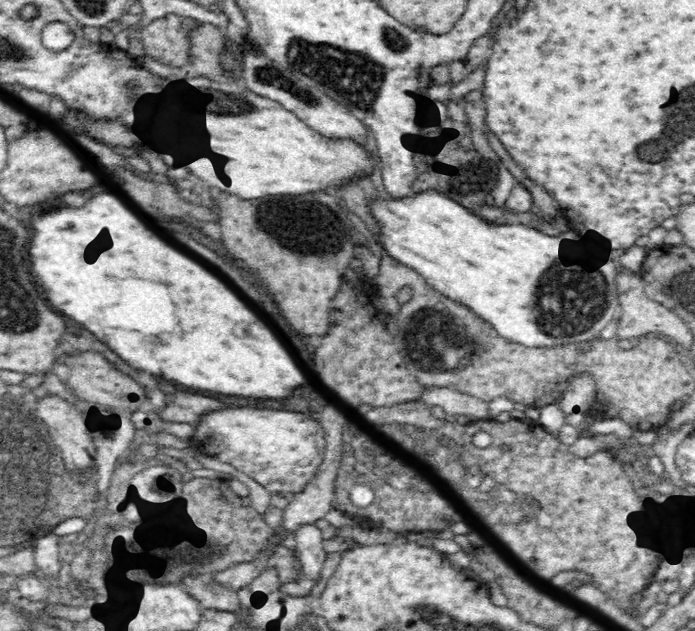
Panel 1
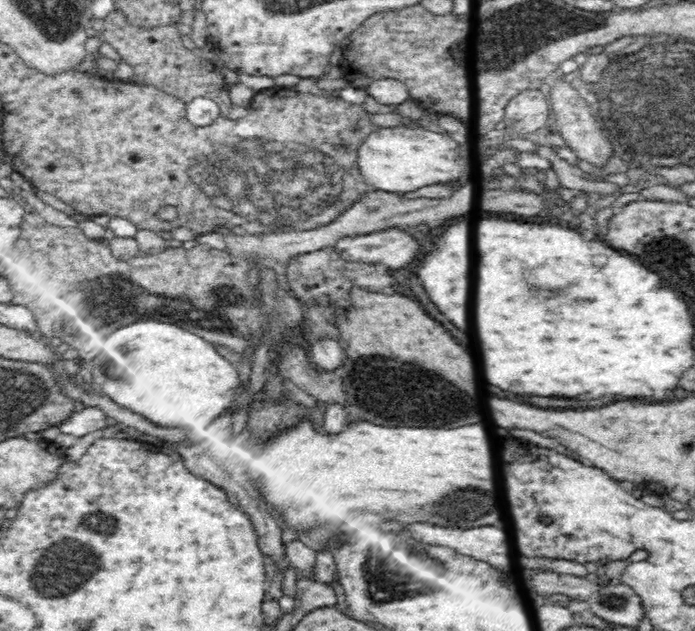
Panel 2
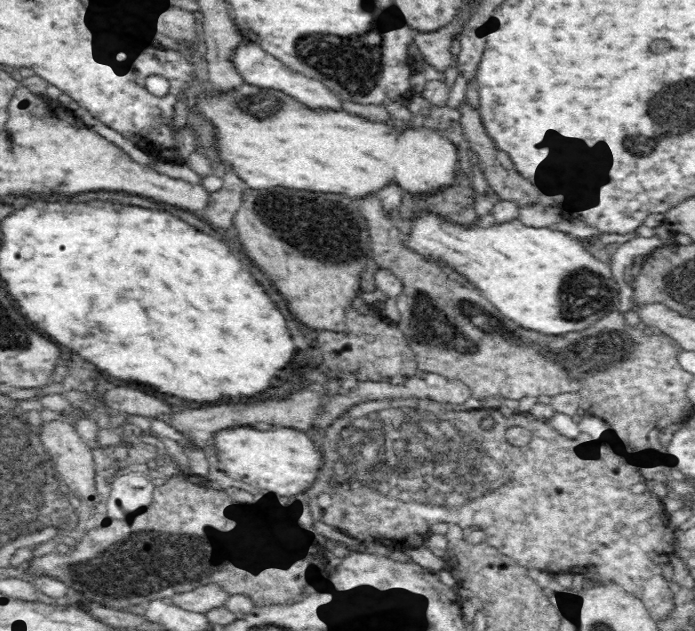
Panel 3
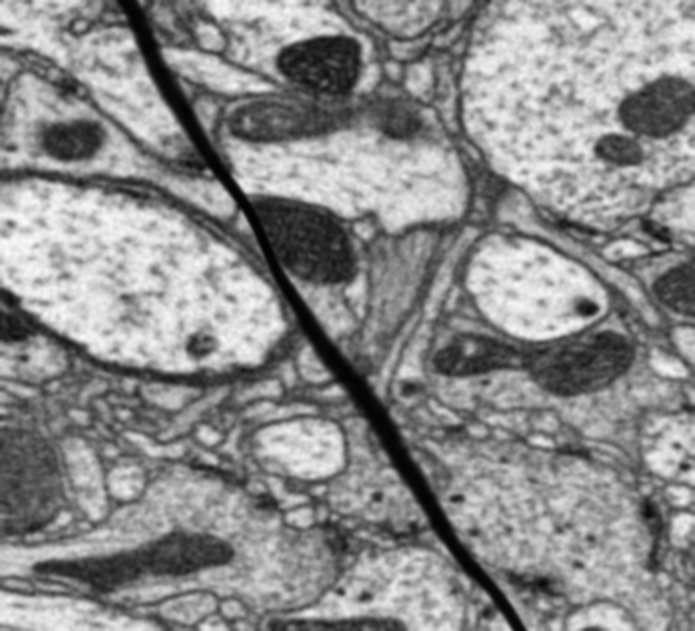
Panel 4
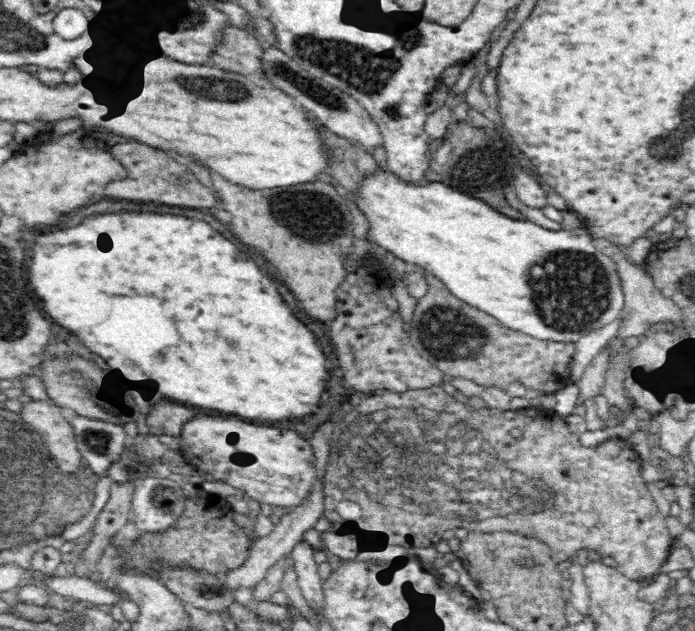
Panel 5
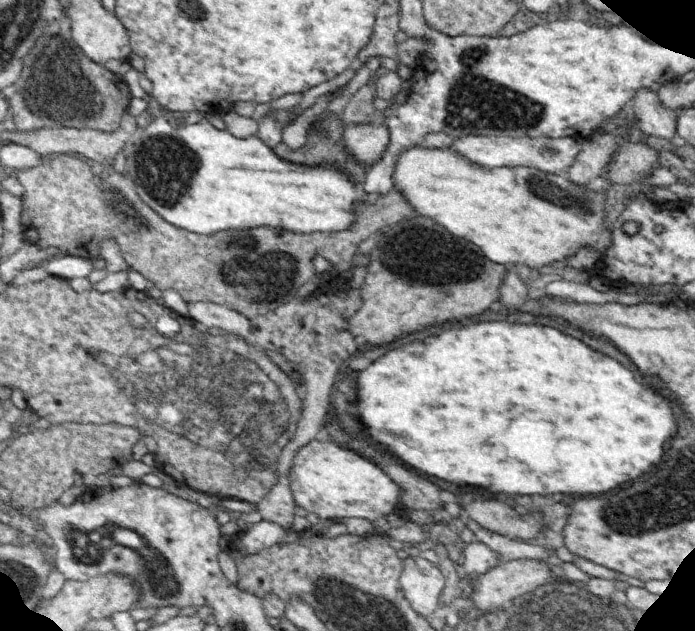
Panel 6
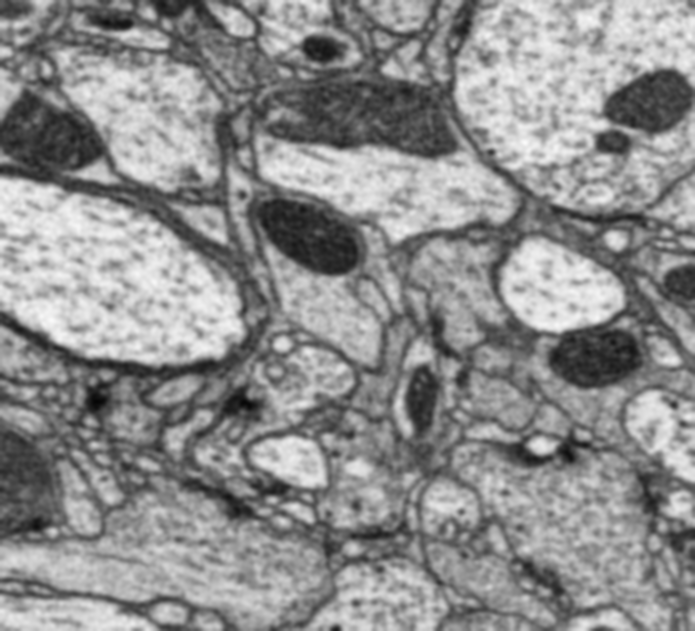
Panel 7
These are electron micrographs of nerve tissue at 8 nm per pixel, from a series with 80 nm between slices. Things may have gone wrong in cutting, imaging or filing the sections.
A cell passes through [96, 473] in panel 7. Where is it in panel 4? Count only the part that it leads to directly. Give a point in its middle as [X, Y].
[125, 483]

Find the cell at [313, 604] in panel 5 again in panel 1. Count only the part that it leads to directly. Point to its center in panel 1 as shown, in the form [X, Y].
[309, 538]

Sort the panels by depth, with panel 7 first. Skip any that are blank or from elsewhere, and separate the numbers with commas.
7, 4, 2, 3, 6, 1, 5

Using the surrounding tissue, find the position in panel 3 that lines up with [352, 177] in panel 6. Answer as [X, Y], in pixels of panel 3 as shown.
[419, 197]

